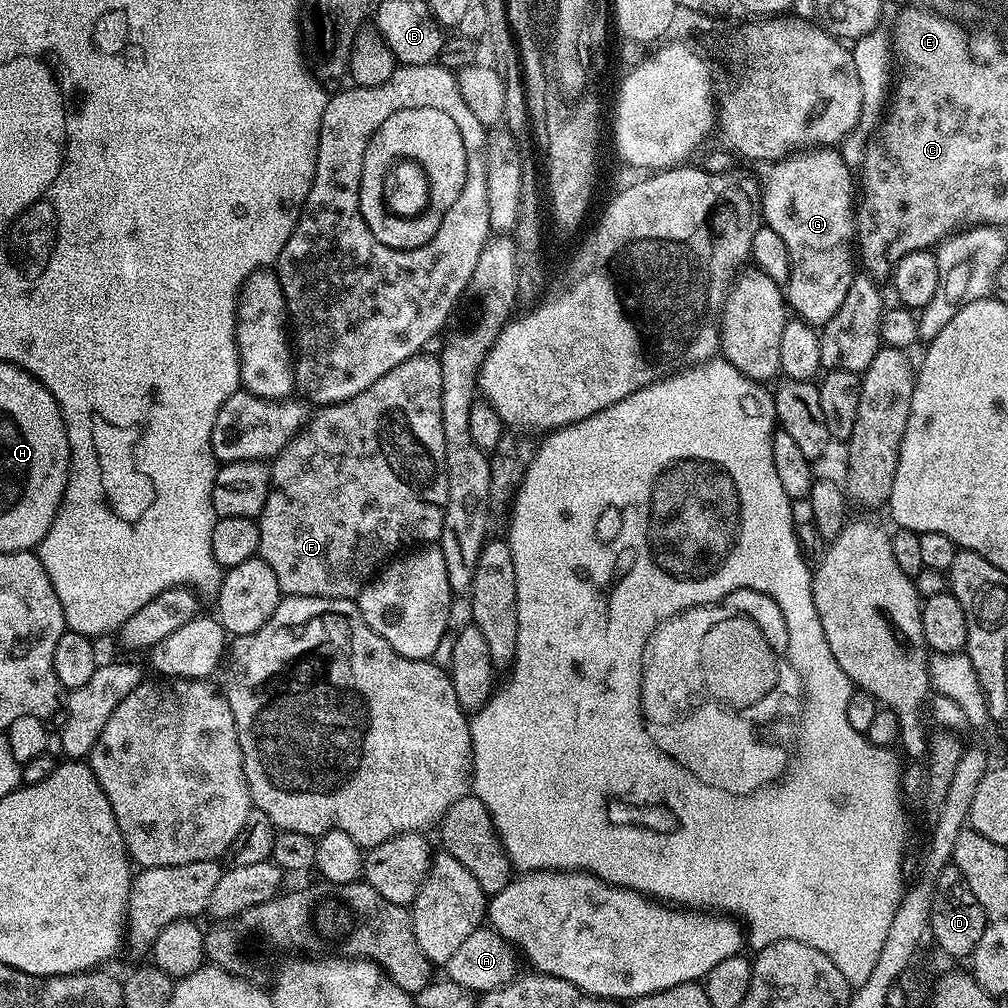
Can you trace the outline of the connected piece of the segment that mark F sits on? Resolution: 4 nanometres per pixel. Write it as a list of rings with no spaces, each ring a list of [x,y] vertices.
[[[425,350],[416,353],[415,356],[406,358],[406,362],[398,362],[398,366],[394,366],[394,370],[390,370],[386,374],[382,374],[382,378],[378,378],[378,382],[374,382],[374,386],[370,386],[366,390],[362,390],[362,394],[358,394],[349,400],[343,400],[340,404],[325,404],[317,407],[316,412],[307,417],[306,423],[301,427],[300,431],[293,436],[292,440],[278,455],[271,461],[272,470],[272,489],[266,498],[266,506],[261,510],[258,517],[260,526],[260,551],[259,559],[265,560],[270,566],[270,570],[274,570],[274,574],[278,578],[278,586],[284,596],[317,596],[318,598],[334,598],[335,600],[356,600],[360,595],[360,591],[364,589],[365,584],[376,575],[378,569],[389,558],[395,557],[405,546],[424,546],[429,542],[439,541],[440,531],[444,525],[444,507],[448,504],[448,476],[444,472],[446,470],[446,438],[442,438],[442,366],[440,365],[439,355],[433,354],[431,351]]]

